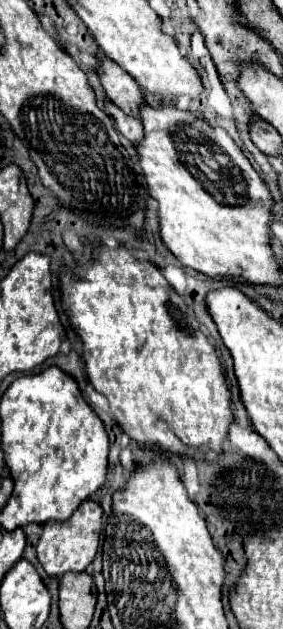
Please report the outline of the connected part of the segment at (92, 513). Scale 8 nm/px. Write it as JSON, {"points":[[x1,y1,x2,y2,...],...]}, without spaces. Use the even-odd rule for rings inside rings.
{"points":[[82,501,80,507,66,521,48,521,42,527,42,535,36,545,38,561,44,567,44,571,56,579,70,571,74,571,74,573,86,571,86,567,92,563,92,559,96,557,96,551,98,551,100,529,102,529,100,521,102,521,102,509,94,501]]}

